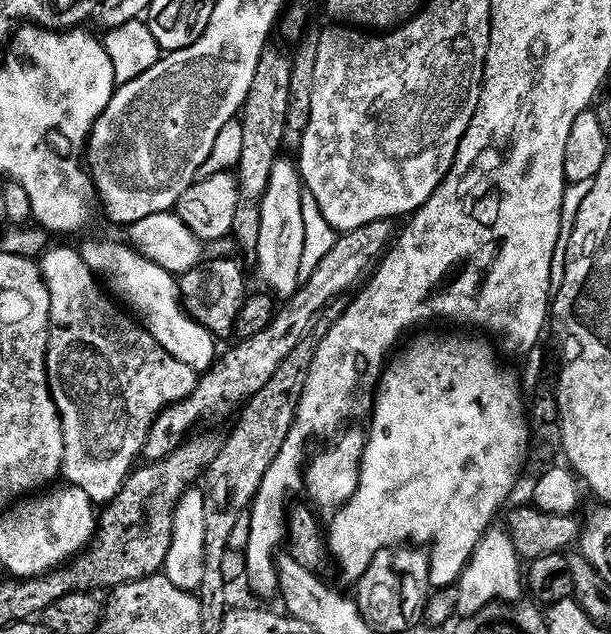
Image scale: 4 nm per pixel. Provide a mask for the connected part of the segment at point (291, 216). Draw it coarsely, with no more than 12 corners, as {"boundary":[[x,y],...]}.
{"boundary":[[276,160],[254,262],[277,300],[302,286],[300,168]]}

